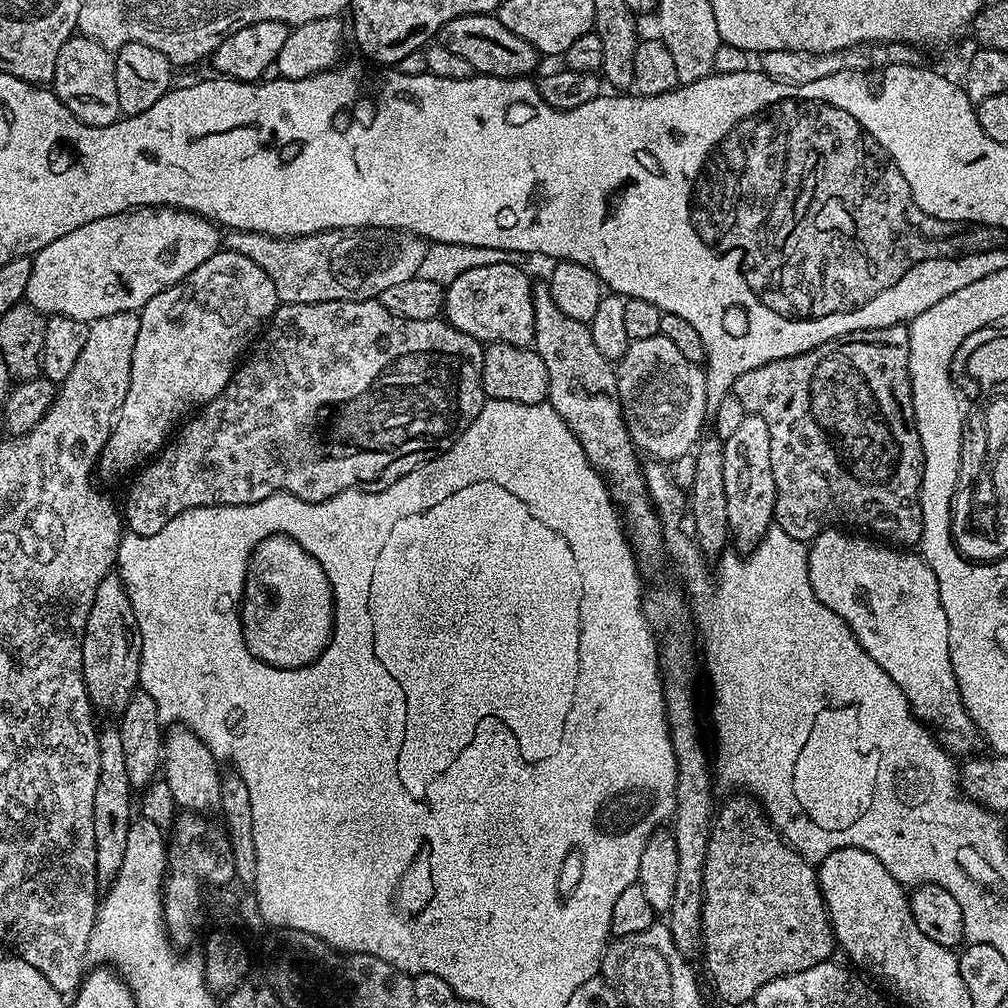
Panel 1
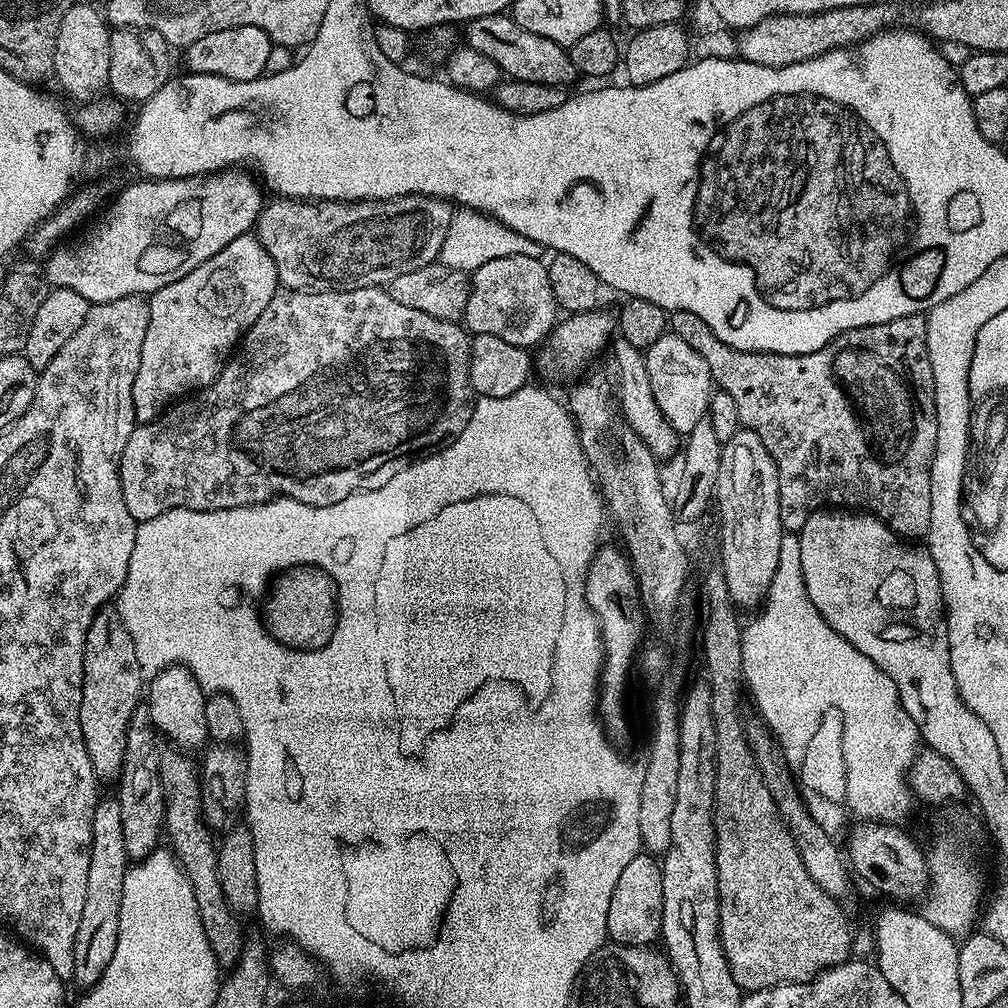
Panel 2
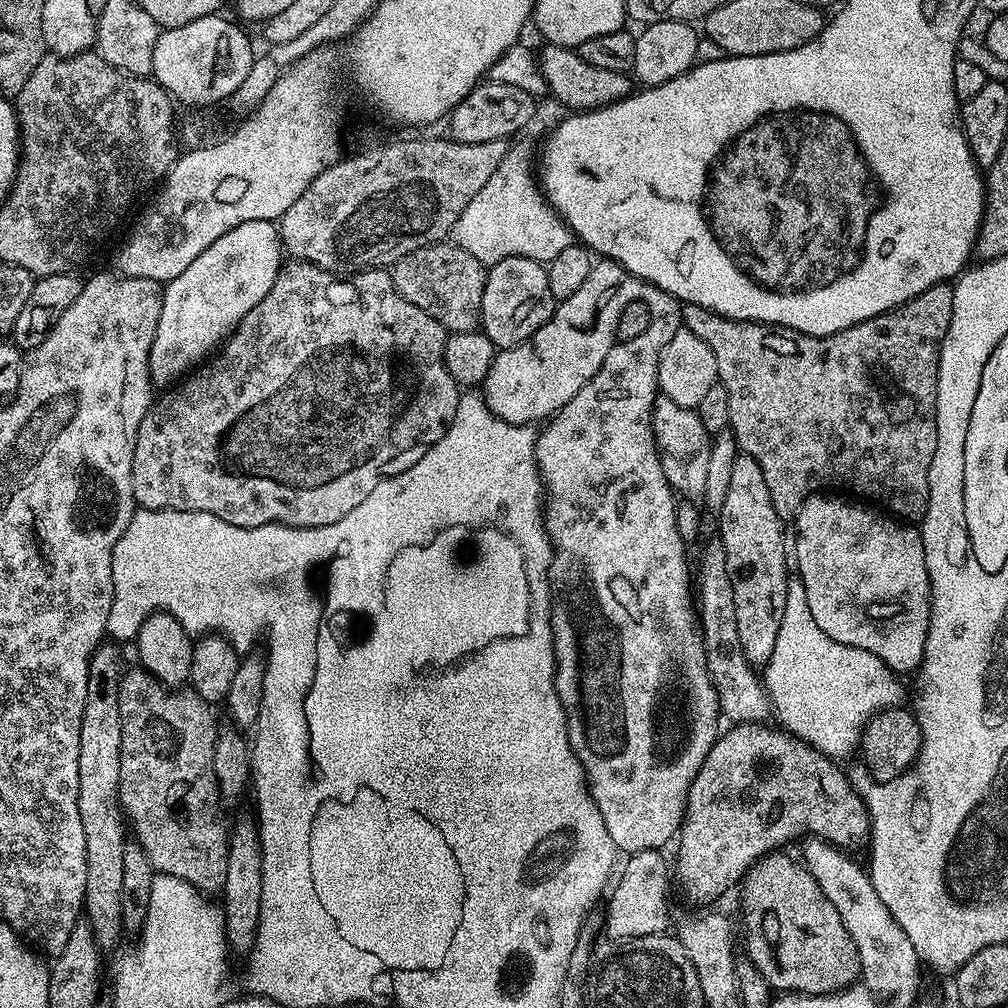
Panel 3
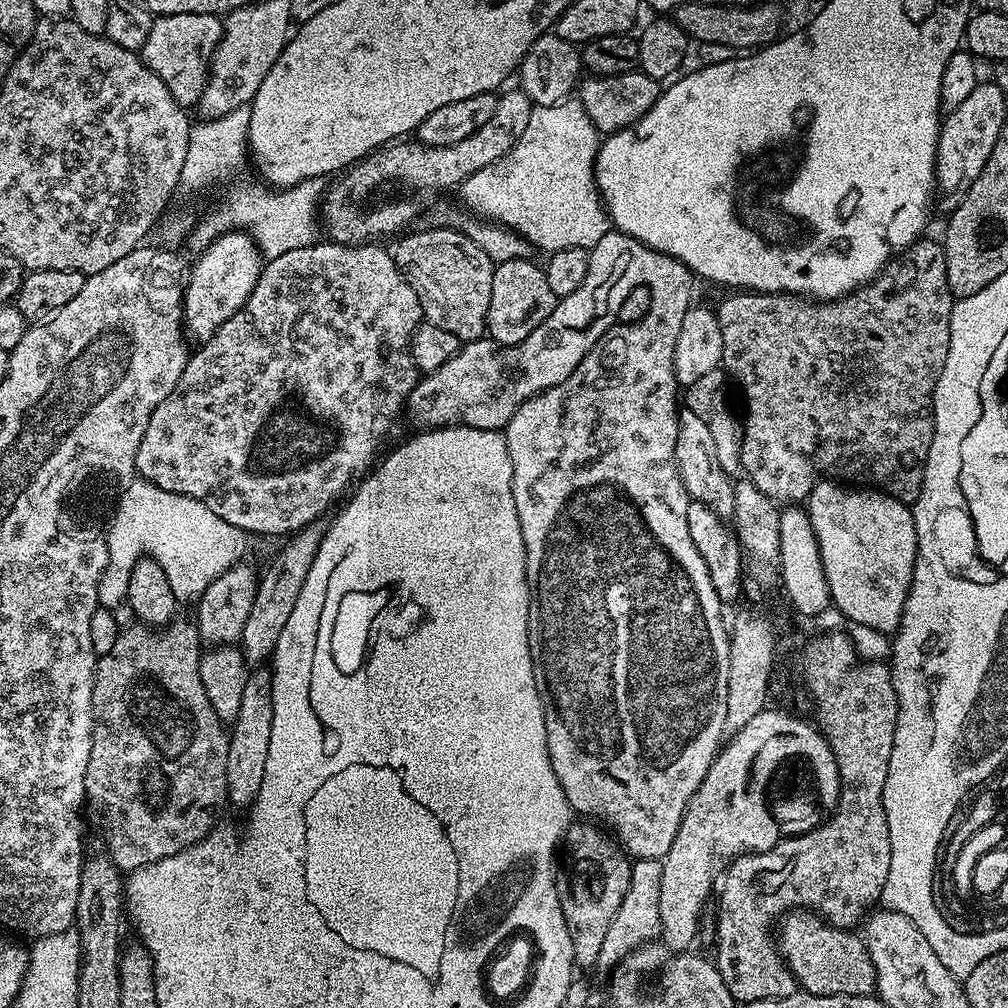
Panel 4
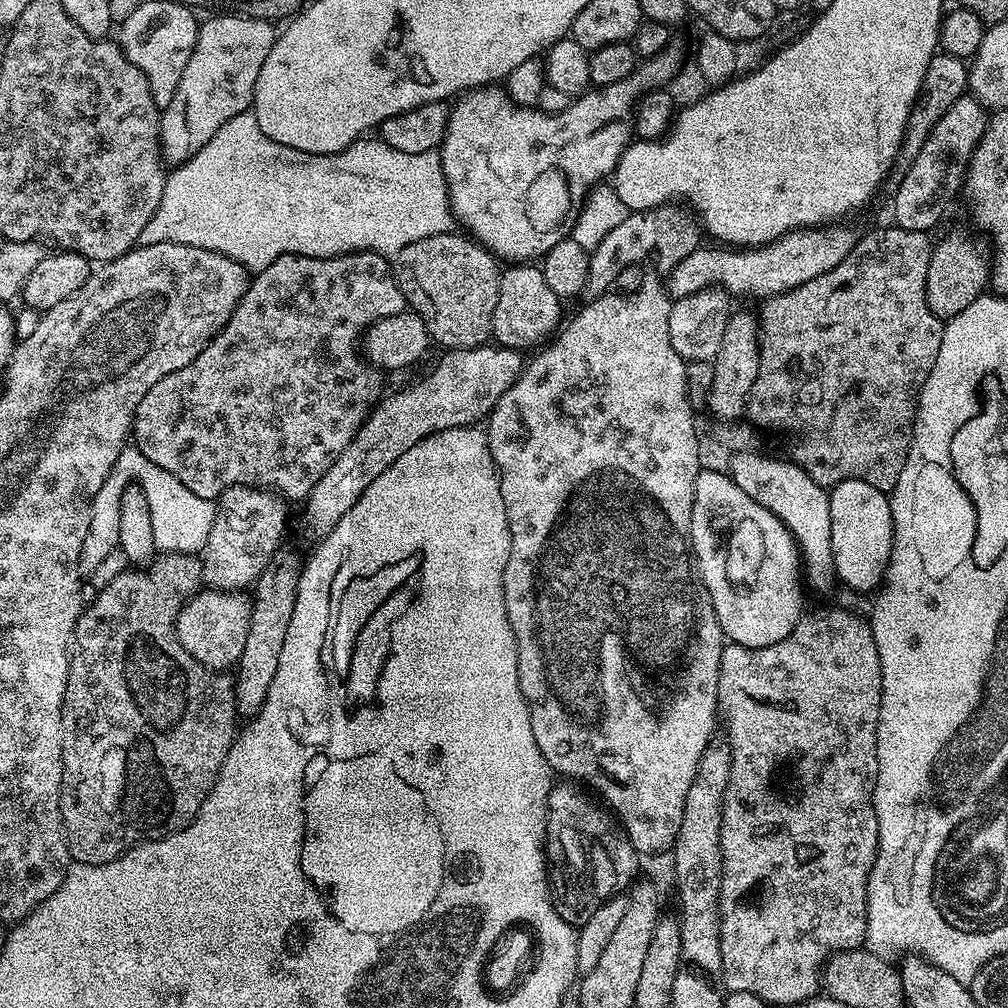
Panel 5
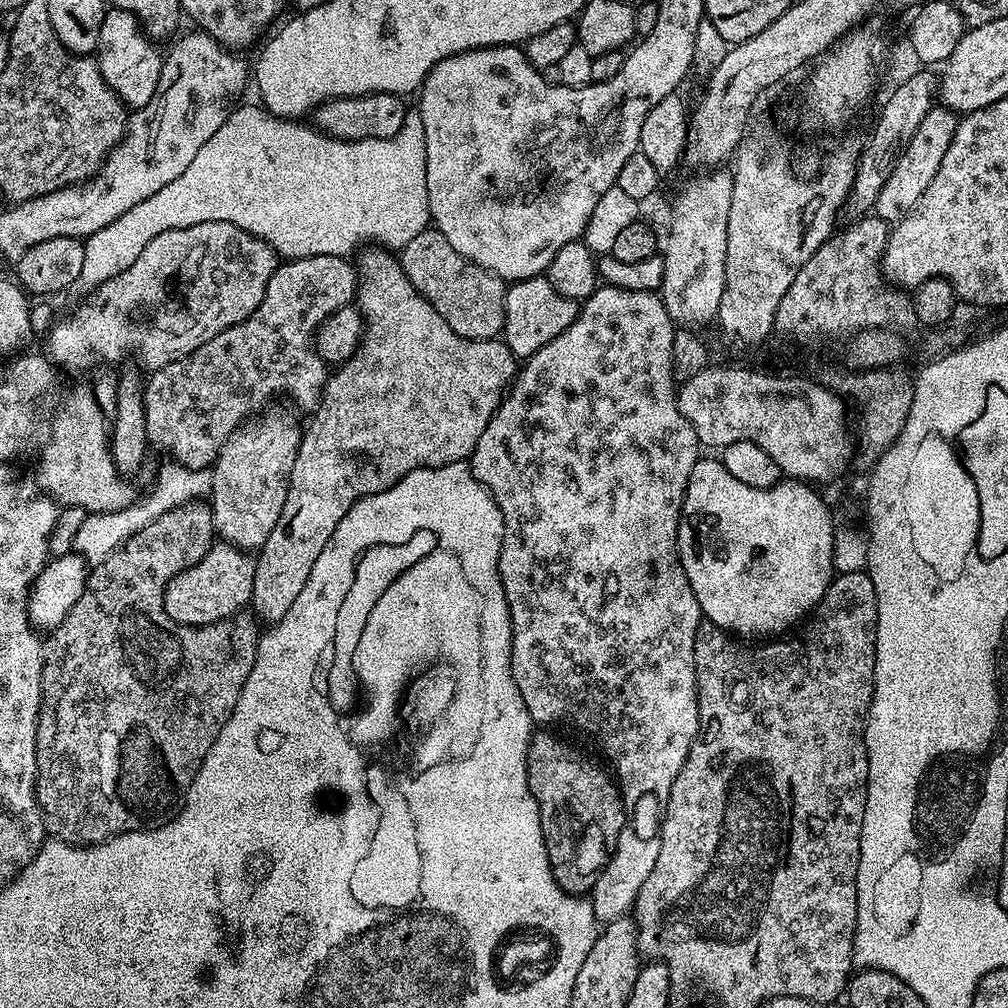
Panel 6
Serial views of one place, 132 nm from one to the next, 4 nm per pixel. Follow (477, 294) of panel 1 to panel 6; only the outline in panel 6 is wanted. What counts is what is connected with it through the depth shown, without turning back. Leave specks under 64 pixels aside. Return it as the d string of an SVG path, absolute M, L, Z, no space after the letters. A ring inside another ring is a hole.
M547 275L532 276L528 280L517 280L507 285L504 293L504 330L502 339L517 358L533 356L546 342L558 338L566 326L576 320L581 305L570 298L562 298L554 286L550 286Z

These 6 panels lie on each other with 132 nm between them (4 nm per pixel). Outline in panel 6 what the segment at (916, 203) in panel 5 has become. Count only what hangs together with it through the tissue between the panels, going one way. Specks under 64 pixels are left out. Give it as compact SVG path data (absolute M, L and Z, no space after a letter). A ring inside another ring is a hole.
M933 106L928 111L926 118L922 118L918 128L914 130L907 146L900 149L900 157L890 170L890 178L886 178L886 186L878 190L878 198L874 205L875 215L881 220L898 221L916 205L922 194L926 194L926 186L930 186L934 174L938 174L938 166L942 166L946 150L950 150L957 123L957 113L951 112L949 108Z

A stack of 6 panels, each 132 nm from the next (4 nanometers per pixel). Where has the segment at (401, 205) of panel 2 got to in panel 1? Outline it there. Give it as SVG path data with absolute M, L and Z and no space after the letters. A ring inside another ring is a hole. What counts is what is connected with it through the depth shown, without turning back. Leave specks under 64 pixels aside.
M331 228L325 232L315 232L309 236L267 236L261 232L238 232L228 230L223 233L222 244L229 252L237 252L250 262L258 262L262 270L274 282L276 298L280 304L313 304L314 302L334 302L335 300L375 300L382 290L398 282L413 280L420 275L422 258L428 244L413 232L398 232L395 228Z

